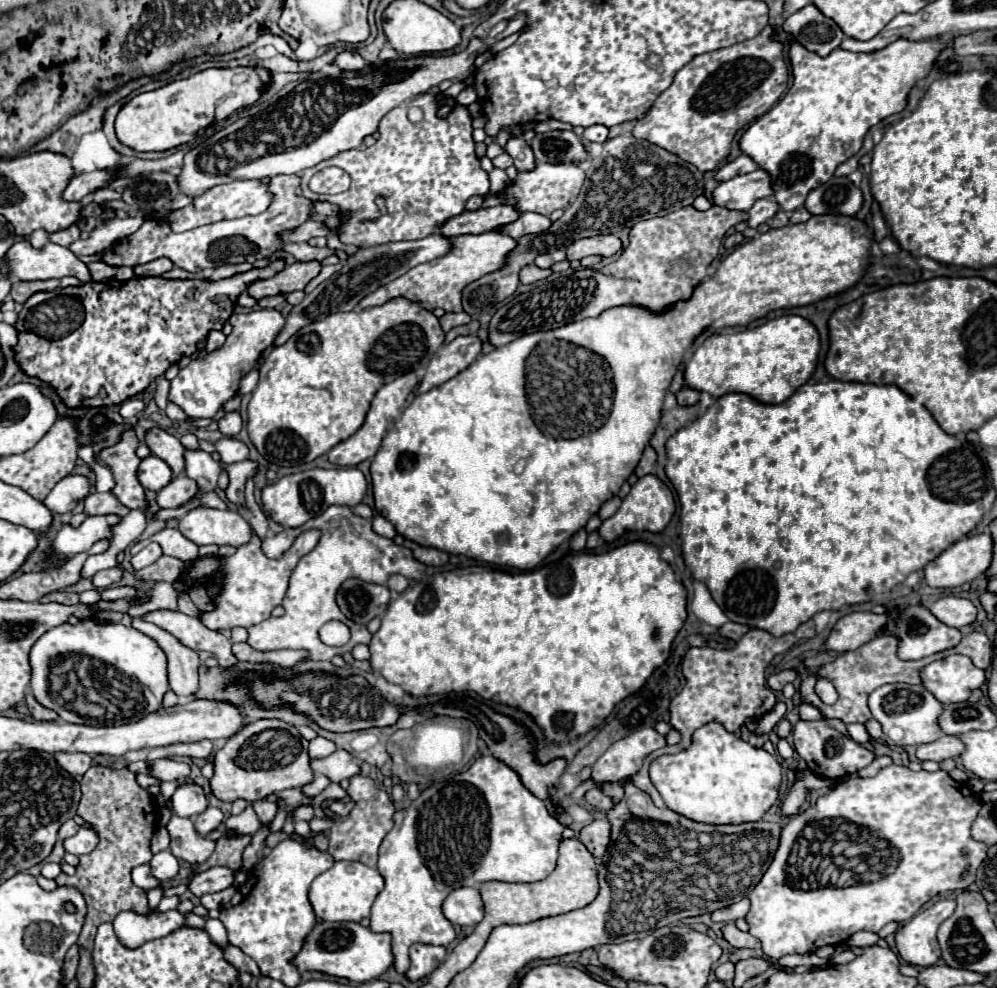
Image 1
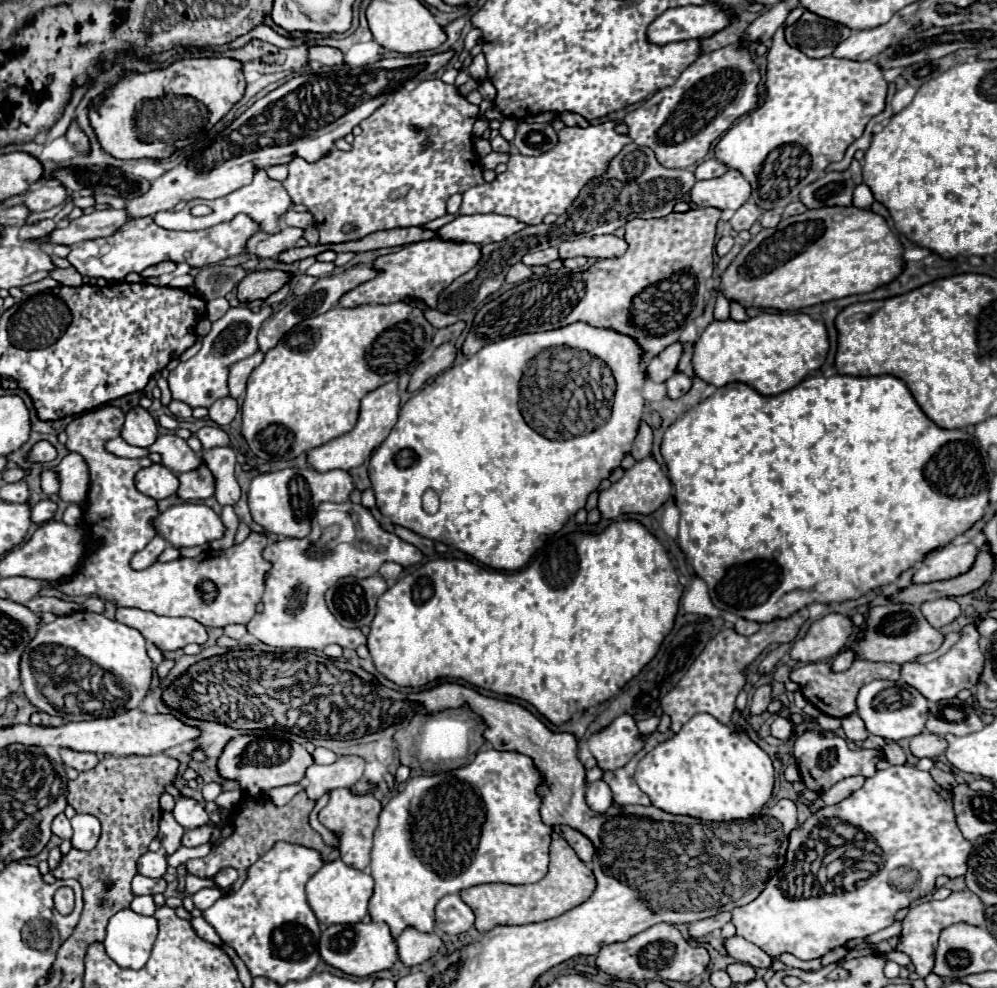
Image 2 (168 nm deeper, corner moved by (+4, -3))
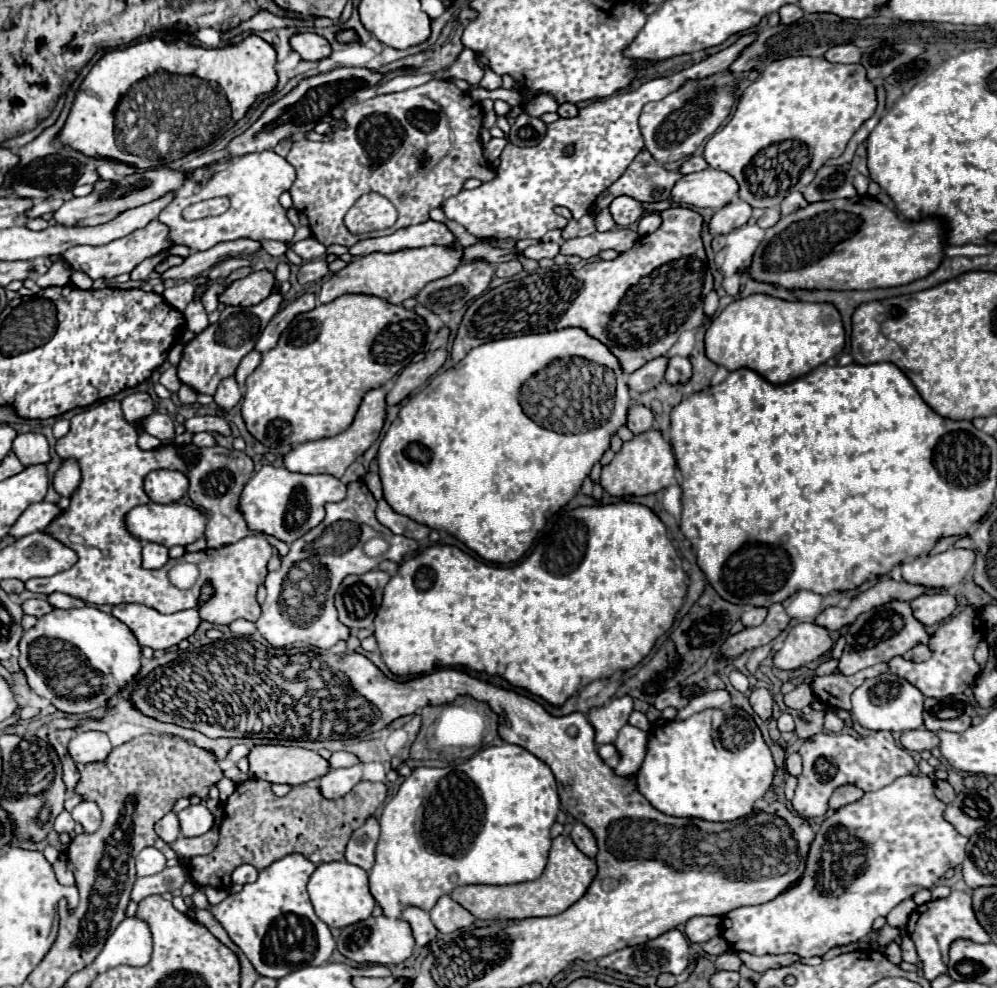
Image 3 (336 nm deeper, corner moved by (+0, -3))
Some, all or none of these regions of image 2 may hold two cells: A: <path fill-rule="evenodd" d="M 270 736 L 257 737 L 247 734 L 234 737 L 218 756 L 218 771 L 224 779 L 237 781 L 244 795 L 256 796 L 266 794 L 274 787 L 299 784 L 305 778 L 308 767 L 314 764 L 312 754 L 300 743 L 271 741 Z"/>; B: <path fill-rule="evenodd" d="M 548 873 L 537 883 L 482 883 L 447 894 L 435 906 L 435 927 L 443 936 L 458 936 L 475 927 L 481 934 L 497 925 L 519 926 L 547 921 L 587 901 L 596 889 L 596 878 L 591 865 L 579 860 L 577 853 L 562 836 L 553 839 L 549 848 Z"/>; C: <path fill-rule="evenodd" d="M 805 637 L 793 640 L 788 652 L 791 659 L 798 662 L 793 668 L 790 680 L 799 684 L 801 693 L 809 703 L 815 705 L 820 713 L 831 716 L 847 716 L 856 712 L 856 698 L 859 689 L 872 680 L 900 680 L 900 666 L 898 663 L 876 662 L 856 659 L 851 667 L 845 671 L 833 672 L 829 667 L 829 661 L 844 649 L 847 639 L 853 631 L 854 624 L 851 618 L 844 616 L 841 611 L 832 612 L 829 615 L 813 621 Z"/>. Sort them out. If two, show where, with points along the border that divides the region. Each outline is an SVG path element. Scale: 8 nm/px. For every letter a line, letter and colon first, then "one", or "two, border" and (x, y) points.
A: one
B: two, border (459, 894), (460, 898), (474, 914), (474, 925)
C: two, border (828, 661), (825, 659), (798, 665)

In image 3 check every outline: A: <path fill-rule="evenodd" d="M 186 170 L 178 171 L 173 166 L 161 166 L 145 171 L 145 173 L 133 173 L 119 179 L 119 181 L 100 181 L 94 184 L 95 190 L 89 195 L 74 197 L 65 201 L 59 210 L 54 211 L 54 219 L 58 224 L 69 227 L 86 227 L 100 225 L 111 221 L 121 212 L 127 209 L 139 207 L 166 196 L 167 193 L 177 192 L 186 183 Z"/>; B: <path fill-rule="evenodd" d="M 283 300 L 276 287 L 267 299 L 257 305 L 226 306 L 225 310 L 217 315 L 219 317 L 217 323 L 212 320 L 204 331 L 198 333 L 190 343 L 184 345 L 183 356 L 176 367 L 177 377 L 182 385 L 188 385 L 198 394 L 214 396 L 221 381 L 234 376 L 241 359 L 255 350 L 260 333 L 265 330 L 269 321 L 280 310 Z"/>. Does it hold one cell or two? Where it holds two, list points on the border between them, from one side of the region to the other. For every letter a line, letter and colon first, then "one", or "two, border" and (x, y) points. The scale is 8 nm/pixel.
A: one
B: one

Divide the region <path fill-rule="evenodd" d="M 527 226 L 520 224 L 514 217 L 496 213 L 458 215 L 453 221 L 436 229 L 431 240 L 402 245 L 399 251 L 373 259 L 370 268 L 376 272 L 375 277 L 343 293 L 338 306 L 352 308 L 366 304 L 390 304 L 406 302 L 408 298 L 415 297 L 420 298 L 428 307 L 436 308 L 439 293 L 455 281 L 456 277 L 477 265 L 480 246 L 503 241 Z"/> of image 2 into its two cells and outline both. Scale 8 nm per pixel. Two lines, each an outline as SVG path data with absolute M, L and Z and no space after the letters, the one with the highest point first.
M496 213L458 215L436 229L433 237L444 243L474 244L483 246L487 243L503 241L512 233L525 229L528 225L520 224L514 217Z
M435 237L431 240L402 245L399 251L373 259L370 268L376 272L375 277L343 293L338 306L352 308L366 304L390 304L406 302L408 298L415 297L420 298L428 307L436 308L439 293L455 281L456 277L473 269L479 258L479 245L444 243L436 240Z

